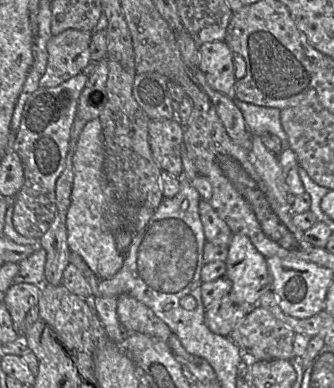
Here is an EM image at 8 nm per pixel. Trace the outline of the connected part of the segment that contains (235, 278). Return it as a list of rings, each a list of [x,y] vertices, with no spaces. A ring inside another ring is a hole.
[[[234,234],[228,245],[226,260],[226,277],[231,282],[230,296],[239,303],[255,306],[260,298],[271,290],[271,274],[267,265],[267,258],[253,245],[249,237],[243,234]]]

